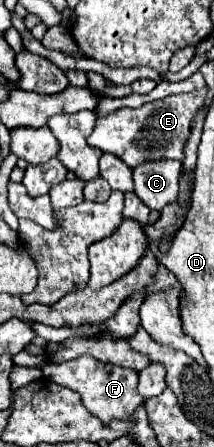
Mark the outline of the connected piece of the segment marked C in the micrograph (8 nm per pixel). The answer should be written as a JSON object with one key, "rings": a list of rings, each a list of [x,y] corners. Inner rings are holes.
{"rings":[[[180,161],[144,163],[140,167],[134,167],[134,193],[142,199],[142,203],[160,211],[178,195],[180,169]]]}

